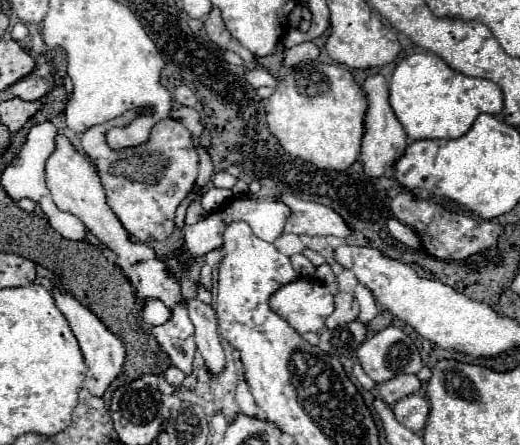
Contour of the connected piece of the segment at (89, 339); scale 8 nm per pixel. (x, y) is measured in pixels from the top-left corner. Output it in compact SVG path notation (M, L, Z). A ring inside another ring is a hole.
M55 291L53 293L55 297L55 303L59 307L59 311L65 315L65 319L69 321L69 327L73 329L77 341L79 341L79 347L85 355L85 363L89 367L87 371L87 377L85 377L85 387L95 395L95 397L101 397L105 393L105 389L111 385L111 381L118 377L121 373L121 367L123 367L123 361L125 361L125 347L123 343L85 307L81 305L75 297L67 295L67 293L59 293Z

